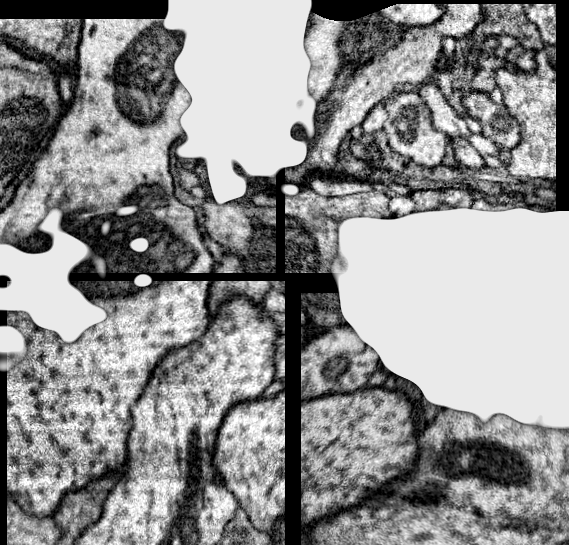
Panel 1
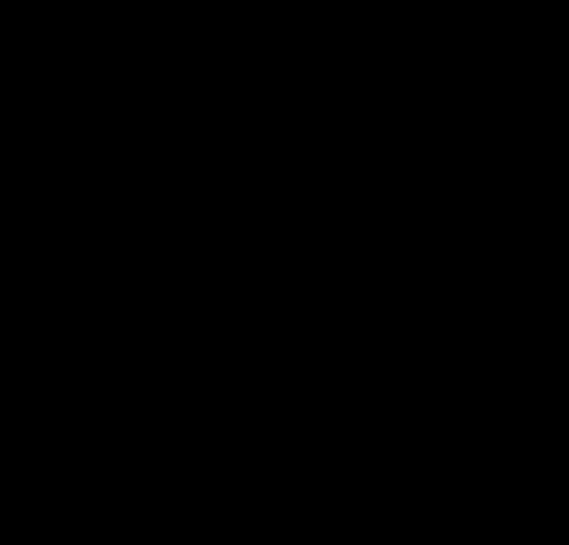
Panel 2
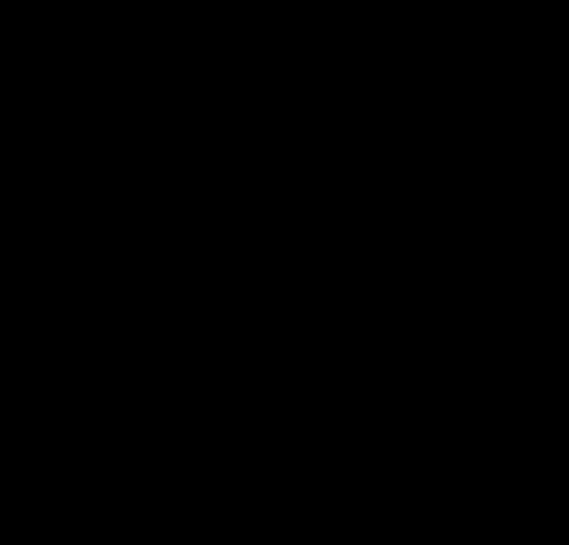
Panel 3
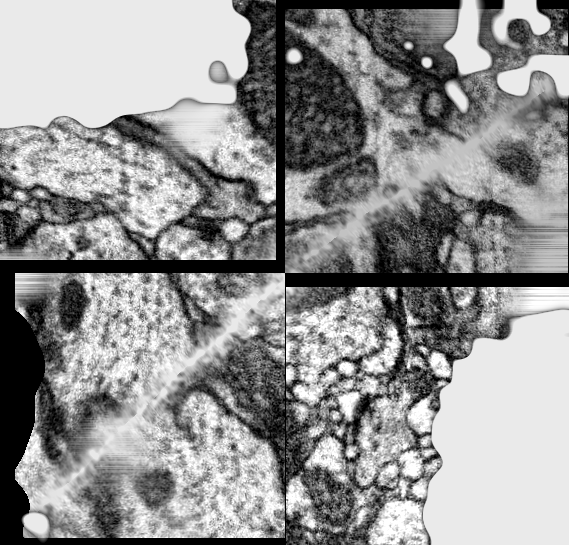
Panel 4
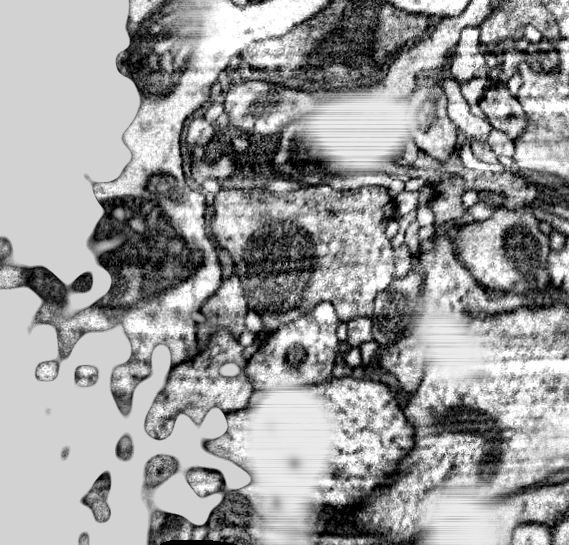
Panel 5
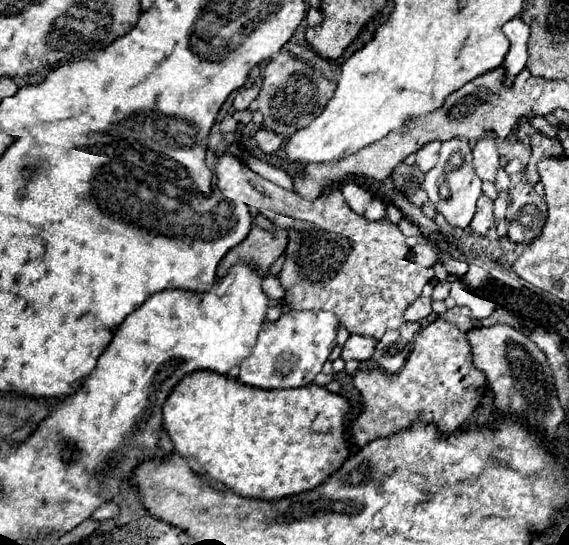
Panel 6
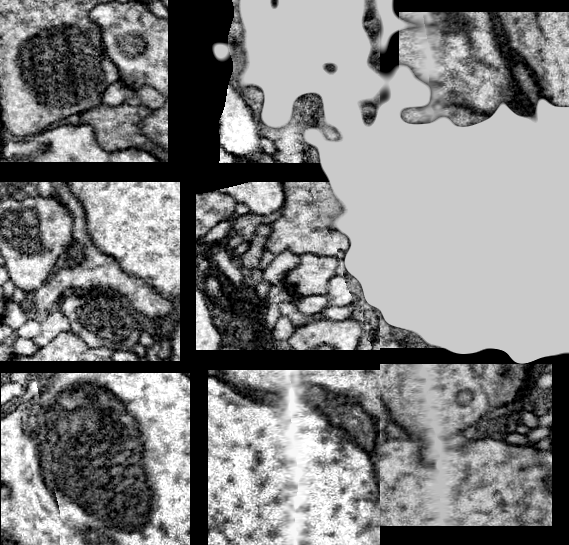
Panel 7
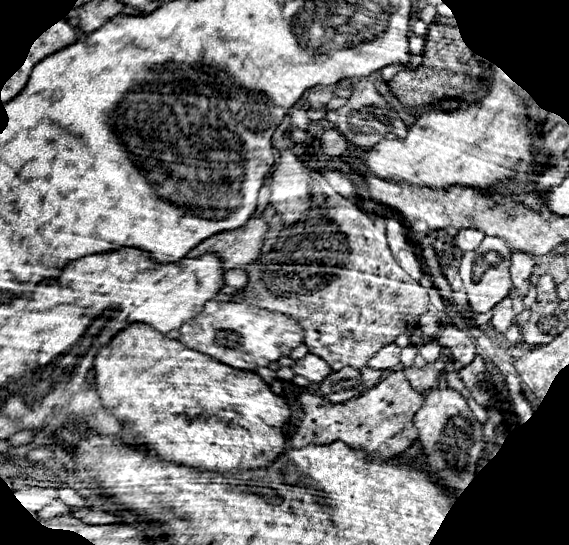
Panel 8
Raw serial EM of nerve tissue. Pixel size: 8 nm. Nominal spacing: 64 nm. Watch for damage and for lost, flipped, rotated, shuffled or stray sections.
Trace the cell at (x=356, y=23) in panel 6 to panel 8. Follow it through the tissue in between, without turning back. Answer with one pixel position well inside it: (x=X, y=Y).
(x=449, y=67)

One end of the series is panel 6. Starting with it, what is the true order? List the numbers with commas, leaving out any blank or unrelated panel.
6, 8, 1, 5, 7, 4

